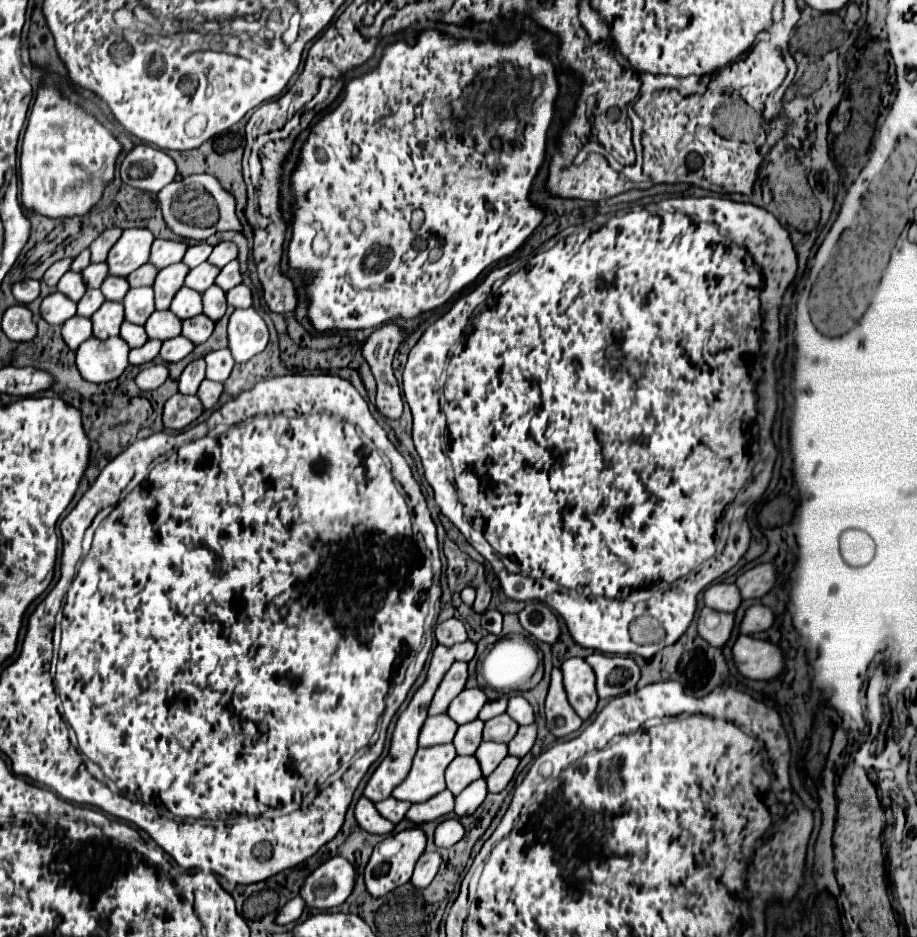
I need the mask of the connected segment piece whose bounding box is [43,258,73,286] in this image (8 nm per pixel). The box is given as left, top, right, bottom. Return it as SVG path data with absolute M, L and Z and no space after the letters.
M63 258L63 260L59 260L59 262L55 262L47 272L45 272L45 276L43 276L43 282L45 284L49 284L49 286L55 286L59 280L61 280L61 276L71 268L71 258Z

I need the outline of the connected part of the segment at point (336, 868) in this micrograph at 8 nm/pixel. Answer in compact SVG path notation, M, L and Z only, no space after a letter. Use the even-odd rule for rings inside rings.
M333 856L323 862L313 874L307 876L301 898L311 908L335 908L341 906L355 886L355 866L343 856Z

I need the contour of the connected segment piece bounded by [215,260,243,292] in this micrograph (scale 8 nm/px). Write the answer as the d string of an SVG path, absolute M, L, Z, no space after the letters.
M239 260L229 262L229 264L221 270L221 274L217 276L217 280L215 280L215 284L221 286L225 292L231 290L231 288L235 288L235 286L241 284L241 282L243 282L243 276L241 276L241 272L239 272Z

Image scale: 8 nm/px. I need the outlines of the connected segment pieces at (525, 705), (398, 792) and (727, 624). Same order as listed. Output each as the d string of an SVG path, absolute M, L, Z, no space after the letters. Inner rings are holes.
M513 696L513 698L509 700L507 714L513 716L519 724L533 724L533 722L535 722L533 706L531 706L523 696Z
M441 744L431 748L419 748L413 760L413 768L403 784L393 790L393 796L407 802L425 802L443 792L445 768L455 760L457 752L453 744Z
M703 608L699 618L697 618L697 628L699 634L705 636L705 640L709 640L709 644L723 648L733 632L733 624L735 624L735 614L727 614L727 612L719 612L713 608Z

